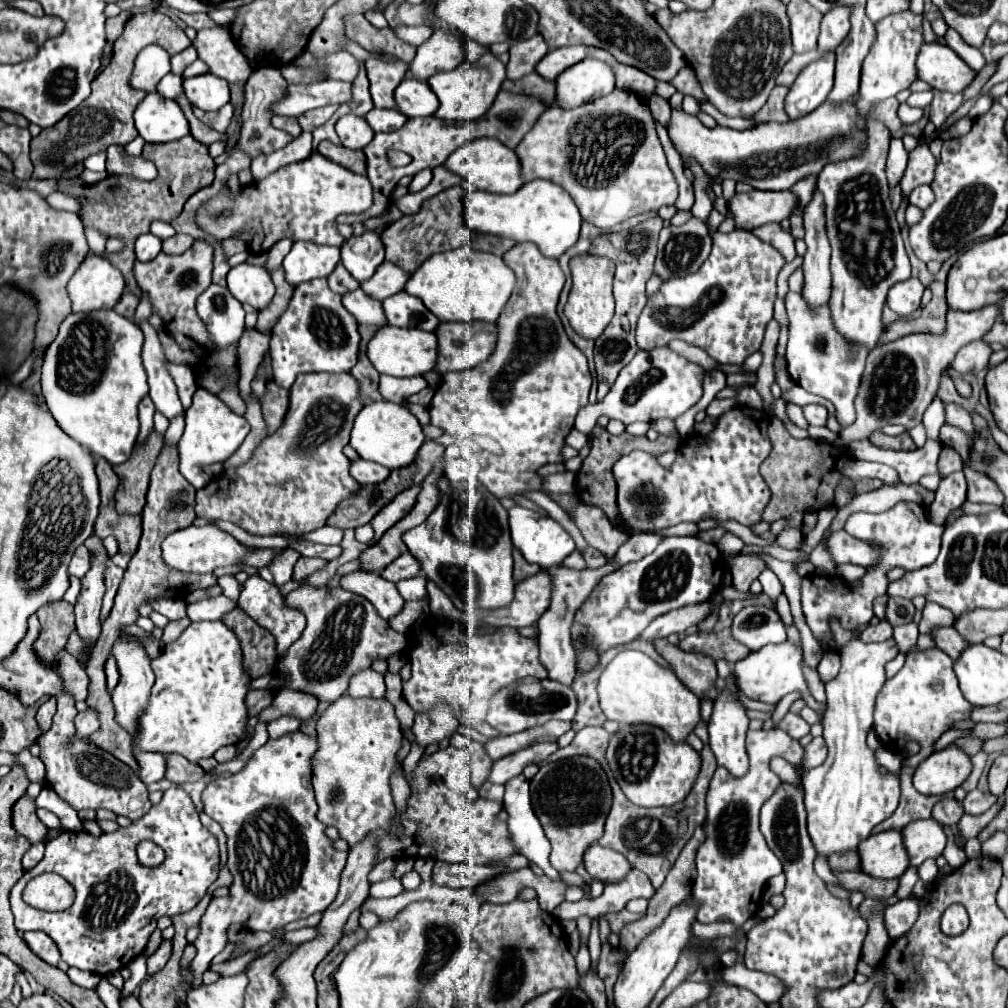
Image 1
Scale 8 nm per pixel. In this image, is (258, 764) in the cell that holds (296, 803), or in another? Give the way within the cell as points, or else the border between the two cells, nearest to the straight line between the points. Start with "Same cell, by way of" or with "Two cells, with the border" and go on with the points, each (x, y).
Same cell, by way of (289, 796), (266, 784)

